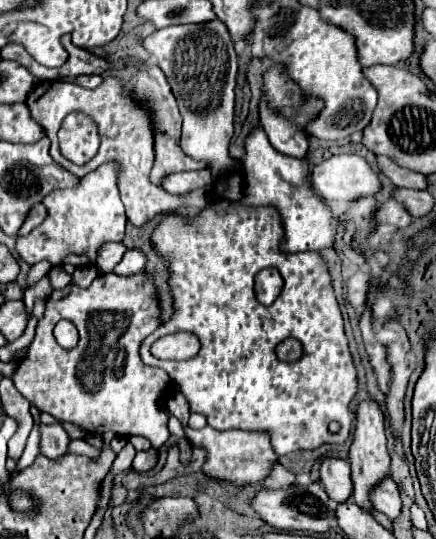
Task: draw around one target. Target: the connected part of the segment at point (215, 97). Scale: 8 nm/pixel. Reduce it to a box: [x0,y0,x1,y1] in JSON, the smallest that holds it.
[142,20,238,176]

